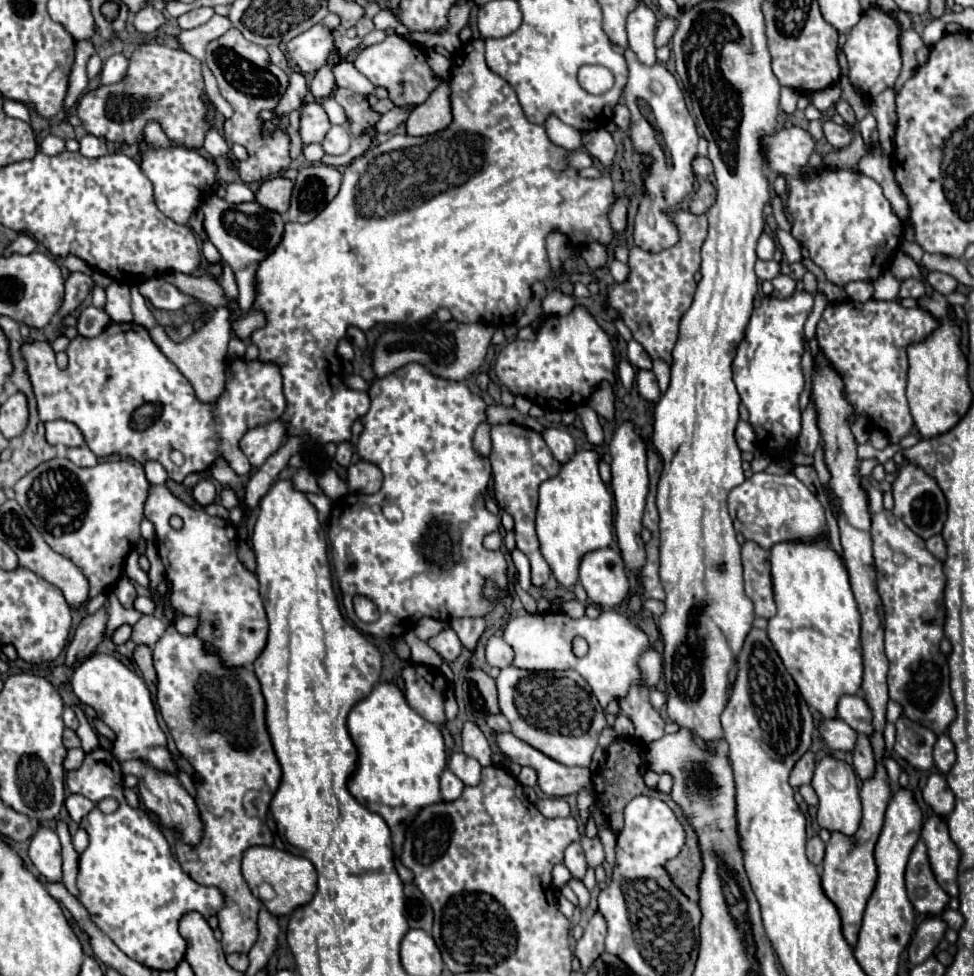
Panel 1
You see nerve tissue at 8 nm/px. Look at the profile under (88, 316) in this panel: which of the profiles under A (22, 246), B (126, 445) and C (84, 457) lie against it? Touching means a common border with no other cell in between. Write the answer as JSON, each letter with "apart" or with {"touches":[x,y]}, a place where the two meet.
{"A":"apart","B":{"touches":[96,335]},"C":"apart"}

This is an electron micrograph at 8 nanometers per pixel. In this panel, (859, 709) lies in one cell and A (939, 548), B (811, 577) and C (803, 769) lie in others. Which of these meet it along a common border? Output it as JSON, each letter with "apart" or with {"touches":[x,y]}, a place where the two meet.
{"A":"apart","B":{"touches":[839,700]},"C":"apart"}

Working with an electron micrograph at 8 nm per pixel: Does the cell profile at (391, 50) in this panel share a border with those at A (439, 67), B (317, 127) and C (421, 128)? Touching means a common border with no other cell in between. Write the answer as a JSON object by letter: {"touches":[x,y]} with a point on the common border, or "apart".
{"A":{"touches":[431,67]},"B":"apart","C":{"touches":[430,95]}}

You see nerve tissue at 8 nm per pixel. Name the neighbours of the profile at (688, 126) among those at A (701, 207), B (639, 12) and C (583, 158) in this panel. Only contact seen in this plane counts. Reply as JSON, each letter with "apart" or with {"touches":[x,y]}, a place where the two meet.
{"A":{"touches":[695,188]},"B":{"touches":[639,60]},"C":"apart"}

